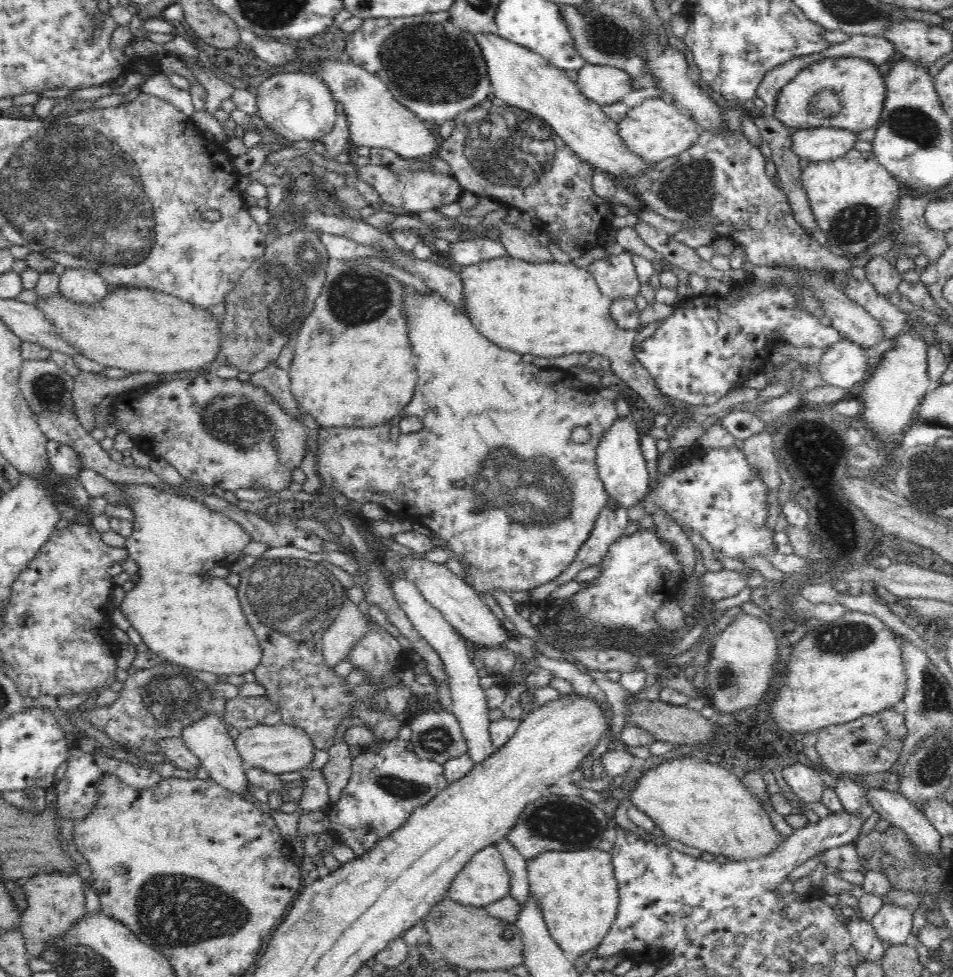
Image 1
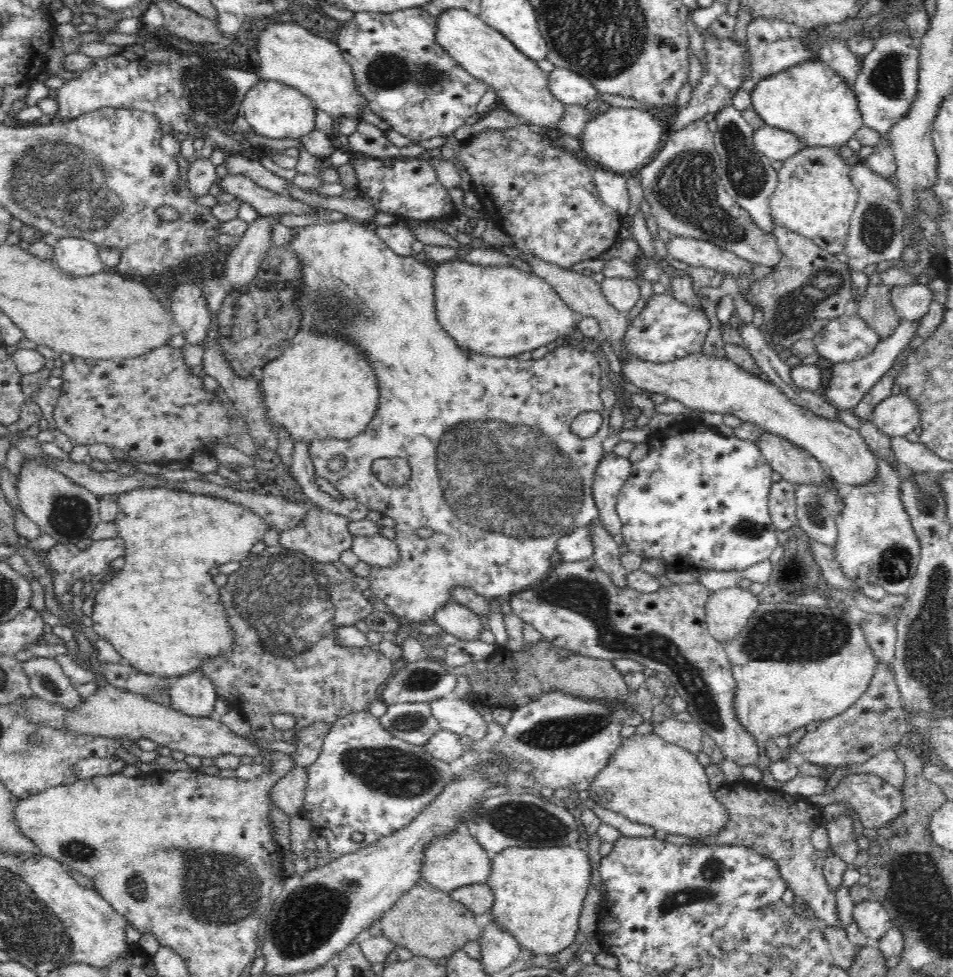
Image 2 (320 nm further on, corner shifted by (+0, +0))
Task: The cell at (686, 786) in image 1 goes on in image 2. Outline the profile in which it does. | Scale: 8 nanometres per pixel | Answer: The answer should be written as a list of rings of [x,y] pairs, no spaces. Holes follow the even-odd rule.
[[[654,731],[646,735],[633,734],[622,739],[620,746],[612,753],[608,764],[596,775],[594,782],[584,787],[587,797],[596,805],[612,810],[632,822],[648,824],[655,831],[664,831],[671,838],[686,836],[692,839],[716,836],[728,824],[728,809],[718,802],[718,798],[709,789],[706,770],[696,759],[696,755],[684,747],[667,743]]]

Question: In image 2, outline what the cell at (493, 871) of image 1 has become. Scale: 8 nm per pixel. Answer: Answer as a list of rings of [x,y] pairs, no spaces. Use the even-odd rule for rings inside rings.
[[[460,824],[456,832],[444,838],[432,839],[432,844],[426,848],[422,862],[421,878],[432,886],[449,893],[461,886],[486,883],[492,873],[492,860],[486,855],[484,848],[470,835],[468,827]]]

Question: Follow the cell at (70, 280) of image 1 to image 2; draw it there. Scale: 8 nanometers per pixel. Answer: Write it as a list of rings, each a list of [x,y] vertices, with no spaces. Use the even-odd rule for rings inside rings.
[[[64,237],[53,246],[53,259],[63,271],[76,277],[90,276],[105,268],[98,251],[94,243],[84,238]]]

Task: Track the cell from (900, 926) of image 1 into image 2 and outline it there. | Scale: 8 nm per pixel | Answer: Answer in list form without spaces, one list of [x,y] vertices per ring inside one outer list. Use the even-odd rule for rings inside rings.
[[[874,898],[854,905],[853,920],[862,934],[876,940],[880,940],[892,928],[890,914],[882,906],[882,903],[874,900]]]

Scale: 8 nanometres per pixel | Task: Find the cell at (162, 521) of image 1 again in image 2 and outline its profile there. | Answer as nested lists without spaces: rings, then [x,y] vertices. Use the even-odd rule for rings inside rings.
[[[140,487],[128,492],[121,492],[117,499],[117,505],[119,511],[114,521],[117,526],[117,536],[124,539],[125,542],[125,565],[108,585],[95,594],[91,616],[93,631],[101,638],[108,640],[116,649],[116,652],[136,670],[168,678],[188,674],[195,668],[201,668],[203,660],[231,651],[235,636],[231,626],[228,624],[228,619],[224,612],[225,608],[218,604],[220,588],[214,584],[210,569],[214,568],[214,566],[222,566],[226,562],[241,562],[249,557],[252,546],[264,540],[264,533],[269,529],[268,524],[254,511],[232,502],[232,500],[212,497],[212,495],[194,494],[178,488]]]

